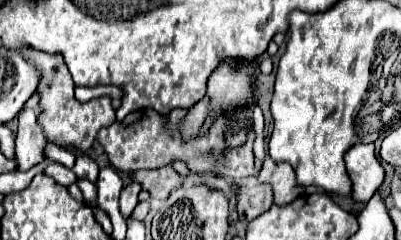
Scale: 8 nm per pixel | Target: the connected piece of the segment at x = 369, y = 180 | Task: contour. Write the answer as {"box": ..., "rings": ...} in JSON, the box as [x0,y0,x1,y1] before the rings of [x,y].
{"box":[347,143,385,203],"rings":[[[359,143],[347,151],[347,169],[353,181],[353,199],[367,203],[381,187],[385,171],[375,157],[373,143]]]}

